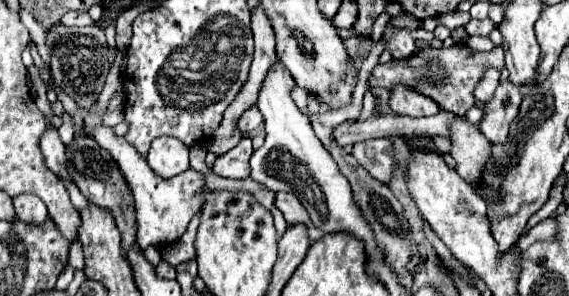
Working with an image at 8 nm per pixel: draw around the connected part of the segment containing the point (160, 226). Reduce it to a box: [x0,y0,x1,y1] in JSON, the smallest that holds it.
[94,125,208,249]

